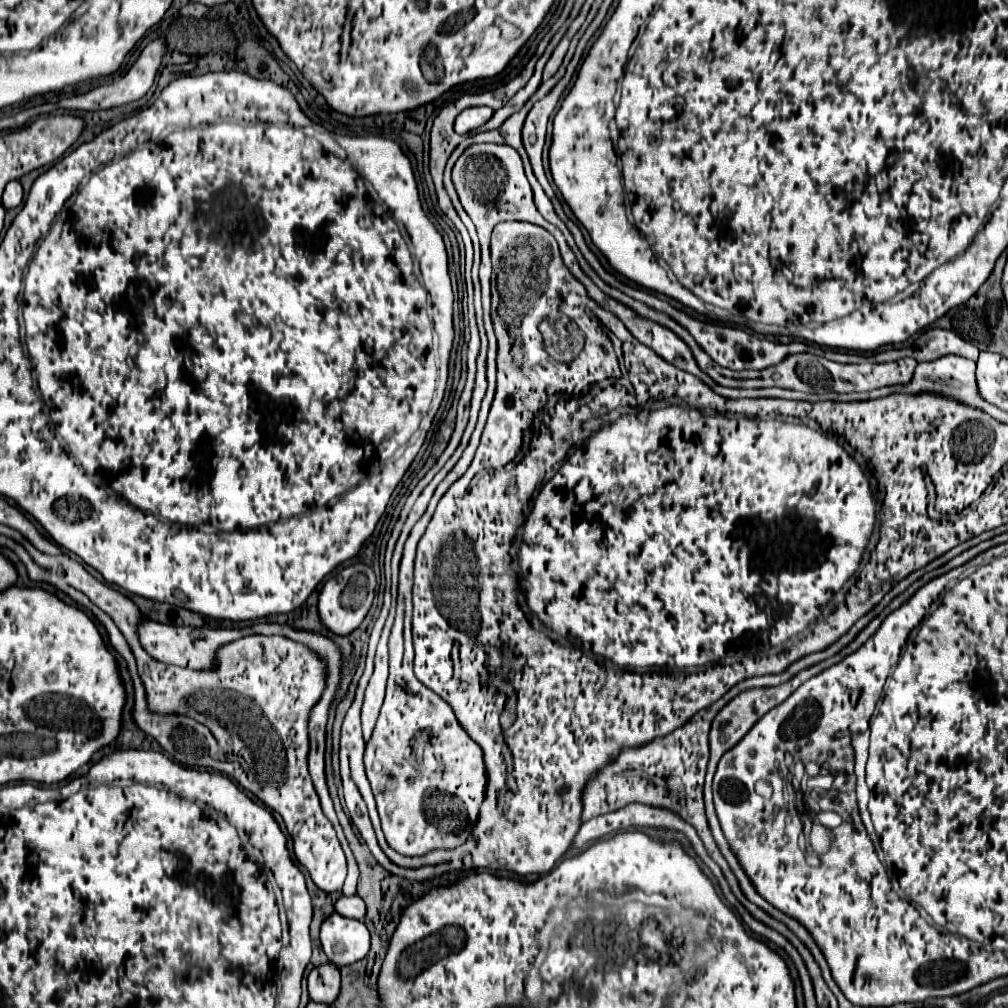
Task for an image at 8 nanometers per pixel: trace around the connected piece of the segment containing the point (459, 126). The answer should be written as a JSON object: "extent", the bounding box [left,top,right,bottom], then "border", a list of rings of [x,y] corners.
{"extent":[455,106,493,134],"border":[[[473,106],[473,108],[465,108],[463,112],[459,112],[459,116],[455,118],[455,132],[457,134],[467,134],[471,130],[477,130],[481,124],[485,124],[489,118],[493,116],[493,110],[489,106]]]}

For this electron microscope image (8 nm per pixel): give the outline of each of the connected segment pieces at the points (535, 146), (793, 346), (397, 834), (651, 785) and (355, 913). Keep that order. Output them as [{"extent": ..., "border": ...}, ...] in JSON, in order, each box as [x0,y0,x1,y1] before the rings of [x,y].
[{"extent":[521,80,567,222],"border":[[[561,80],[559,84],[555,84],[553,90],[551,90],[545,98],[541,98],[539,102],[533,104],[533,108],[529,110],[529,114],[527,114],[527,118],[525,118],[525,124],[523,124],[523,132],[521,132],[521,134],[523,134],[523,144],[525,144],[525,150],[527,150],[527,154],[529,154],[529,160],[531,160],[535,178],[539,180],[541,188],[545,190],[545,194],[549,196],[549,200],[553,202],[553,208],[555,208],[557,216],[559,216],[563,222],[567,222],[567,220],[565,220],[567,214],[563,212],[563,206],[561,206],[561,202],[557,200],[557,196],[555,196],[551,184],[547,182],[547,176],[545,176],[543,164],[541,164],[541,150],[543,150],[543,144],[545,144],[547,120],[549,120],[551,112],[555,110],[563,88],[565,88],[565,80]]]},{"extent":[573,236,817,370],"border":[[[573,236],[575,238],[575,242],[577,242],[577,246],[579,246],[579,250],[581,250],[581,254],[585,256],[585,260],[591,264],[591,268],[601,276],[601,280],[605,280],[609,286],[613,286],[613,288],[617,288],[617,290],[621,290],[621,292],[625,292],[627,296],[633,296],[635,300],[639,300],[639,302],[643,302],[643,304],[647,304],[649,308],[653,308],[653,310],[659,310],[659,312],[665,312],[665,314],[669,314],[669,316],[673,316],[673,320],[675,322],[679,322],[695,340],[697,340],[697,344],[711,356],[711,360],[713,362],[717,362],[717,364],[739,364],[741,366],[741,370],[763,370],[763,368],[769,368],[769,366],[775,366],[775,364],[779,364],[781,360],[785,360],[785,356],[791,356],[791,354],[799,354],[799,352],[809,352],[809,354],[817,354],[817,346],[813,346],[813,344],[805,344],[805,342],[789,342],[789,344],[777,344],[777,342],[771,342],[771,340],[767,340],[767,338],[759,338],[759,336],[753,336],[753,334],[747,334],[745,330],[739,330],[739,328],[729,328],[729,326],[719,326],[719,324],[711,324],[711,322],[699,322],[699,320],[695,320],[695,318],[691,318],[691,316],[687,316],[685,312],[681,312],[681,310],[677,310],[677,308],[673,308],[669,302],[665,302],[665,300],[661,300],[661,298],[657,298],[655,294],[651,294],[651,292],[645,292],[645,290],[637,290],[637,288],[633,288],[633,286],[629,286],[629,284],[625,284],[625,282],[621,282],[621,280],[617,280],[613,274],[609,274],[609,272],[605,272],[603,270],[603,266],[601,266],[601,262],[597,260],[597,256],[589,250],[589,246],[585,244],[585,238],[583,236]]]},{"extent":[365,428,487,856],"border":[[[479,428],[473,430],[471,440],[463,452],[463,456],[459,458],[459,462],[453,466],[453,470],[445,476],[445,480],[437,486],[425,514],[417,520],[417,524],[413,526],[411,534],[405,542],[405,550],[403,550],[403,558],[401,558],[401,572],[399,572],[399,596],[397,596],[397,615],[392,626],[391,634],[388,641],[389,648],[389,676],[385,693],[385,700],[380,710],[379,717],[375,726],[375,732],[371,736],[371,740],[367,742],[365,748],[365,770],[367,770],[367,778],[371,782],[373,788],[373,796],[377,802],[377,810],[379,810],[379,818],[381,818],[381,826],[387,838],[387,844],[399,852],[401,856],[425,856],[433,850],[453,850],[461,844],[465,844],[467,836],[471,834],[471,828],[475,828],[477,818],[479,818],[479,806],[485,798],[485,786],[487,786],[487,768],[485,768],[485,760],[483,760],[483,750],[479,744],[475,744],[475,740],[463,730],[463,726],[459,724],[457,716],[453,714],[453,708],[441,698],[437,696],[433,690],[429,690],[423,684],[415,684],[415,694],[409,694],[409,689],[406,690],[399,686],[396,681],[396,673],[400,672],[404,653],[404,638],[403,630],[409,630],[409,620],[411,620],[411,588],[413,588],[413,560],[415,560],[415,548],[417,548],[419,538],[425,533],[425,528],[435,512],[437,502],[441,500],[441,496],[447,492],[447,488],[465,474],[465,470],[469,468],[473,456],[475,456],[475,448],[479,446],[479,438],[481,438]]]},{"extent":[581,674,769,870],"border":[[[769,674],[747,678],[731,686],[729,692],[723,694],[715,704],[697,712],[691,720],[687,720],[675,732],[669,732],[667,736],[651,740],[649,744],[639,746],[639,748],[621,750],[621,754],[615,760],[611,760],[605,768],[597,772],[597,776],[585,782],[583,798],[581,798],[583,800],[581,822],[587,822],[599,814],[615,812],[631,802],[641,802],[641,804],[655,806],[655,808],[667,808],[675,812],[679,818],[687,820],[697,830],[701,842],[705,844],[707,854],[721,866],[721,870],[729,868],[711,836],[711,830],[705,818],[703,787],[710,755],[707,738],[709,738],[709,728],[715,718],[715,712],[719,712],[719,708],[723,708],[723,704],[727,704],[731,698],[735,698],[743,688],[751,688],[751,686],[753,688],[769,686]]]},{"extent":[335,896,365,920],"border":[[[341,896],[335,904],[335,910],[341,914],[341,916],[347,916],[347,918],[355,918],[355,920],[363,920],[365,918],[365,902],[359,898],[359,896]]]}]

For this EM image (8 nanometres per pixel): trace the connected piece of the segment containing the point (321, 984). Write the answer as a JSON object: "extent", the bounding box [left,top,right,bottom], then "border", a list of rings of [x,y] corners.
{"extent":[307,964,341,1004],"border":[[[323,964],[313,968],[307,978],[309,998],[313,1002],[331,1004],[339,996],[339,980],[341,980],[339,968],[333,964]]]}

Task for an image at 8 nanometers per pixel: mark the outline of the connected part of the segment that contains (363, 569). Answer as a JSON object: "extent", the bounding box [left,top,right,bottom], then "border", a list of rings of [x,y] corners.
{"extent":[319,562,375,634],"border":[[[357,562],[351,566],[345,566],[339,570],[335,576],[331,576],[319,596],[319,616],[323,624],[333,632],[333,634],[349,634],[353,632],[365,618],[365,614],[371,608],[375,594],[375,572],[371,566]]]}

